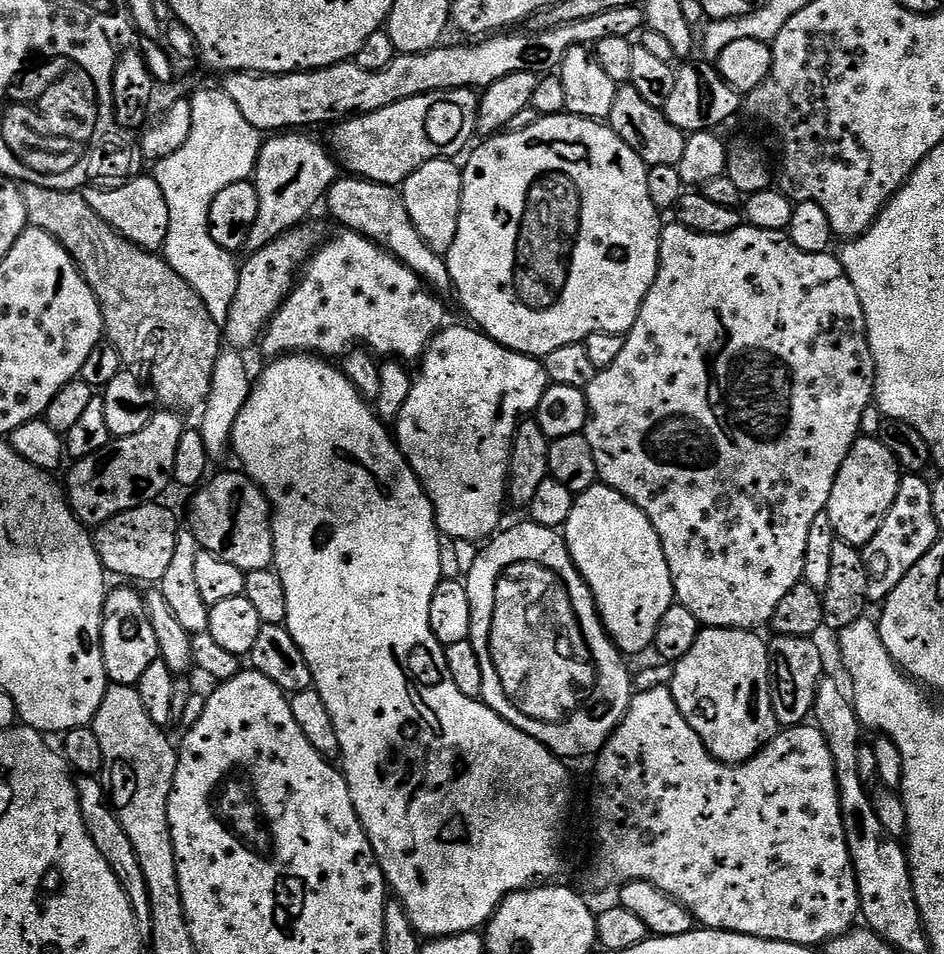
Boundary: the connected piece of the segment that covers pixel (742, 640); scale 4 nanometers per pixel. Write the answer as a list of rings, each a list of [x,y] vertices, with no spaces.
[[[701,627],[690,654],[675,661],[673,668],[670,687],[674,702],[716,760],[745,764],[776,736],[778,725],[768,685],[768,644],[760,634],[743,628]]]

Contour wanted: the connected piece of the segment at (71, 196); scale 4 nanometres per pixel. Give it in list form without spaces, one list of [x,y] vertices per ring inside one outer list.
[[[20,184],[20,193],[26,202],[29,225],[46,230],[46,234],[50,234],[72,255],[72,261],[83,274],[92,293],[96,295],[102,310],[107,343],[114,345],[125,361],[141,360],[148,367],[148,372],[152,375],[150,384],[154,395],[165,409],[199,409],[210,394],[214,366],[222,351],[222,328],[214,322],[214,318],[210,318],[206,302],[202,302],[190,282],[179,276],[163,255],[140,248],[114,231],[90,207],[79,191],[63,192],[46,186]]]

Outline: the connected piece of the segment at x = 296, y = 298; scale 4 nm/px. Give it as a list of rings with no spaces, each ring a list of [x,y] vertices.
[[[347,230],[339,233],[341,236],[336,236],[332,241],[321,243],[320,247],[312,253],[310,259],[303,265],[302,275],[297,279],[293,290],[287,298],[284,299],[284,304],[268,321],[268,326],[264,330],[262,339],[259,341],[258,348],[268,355],[268,358],[279,358],[289,354],[315,354],[321,358],[343,358],[352,351],[356,345],[372,349],[373,353],[380,358],[395,358],[397,361],[413,362],[419,361],[424,353],[428,350],[428,345],[432,343],[437,332],[445,327],[444,320],[444,304],[439,295],[433,292],[423,280],[418,278],[418,274],[414,274],[414,270],[410,270],[398,258],[394,258],[385,248],[381,248],[379,244],[375,244],[373,240],[368,240],[362,234],[350,232]]]

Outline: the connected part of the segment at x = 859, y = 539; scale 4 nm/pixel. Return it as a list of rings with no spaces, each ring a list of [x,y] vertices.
[[[863,434],[856,437],[854,446],[850,446],[850,454],[846,454],[846,462],[842,462],[842,470],[838,470],[838,478],[834,478],[834,490],[830,490],[826,509],[839,543],[863,549],[870,538],[878,534],[882,518],[886,518],[890,506],[894,506],[901,475],[902,469],[894,454],[890,454],[877,437]]]

